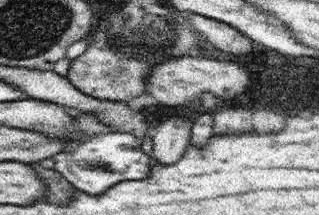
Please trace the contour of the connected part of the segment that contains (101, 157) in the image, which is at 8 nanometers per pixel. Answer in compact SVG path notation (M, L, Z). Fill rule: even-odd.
M99 133L83 143L71 143L53 157L53 169L63 175L75 189L99 195L123 179L143 179L149 175L149 157L141 151L141 141L133 133Z

